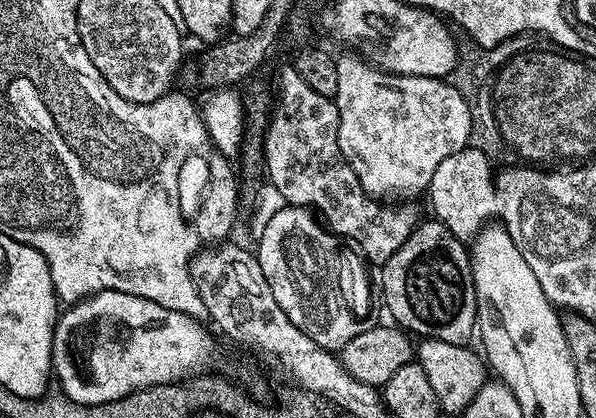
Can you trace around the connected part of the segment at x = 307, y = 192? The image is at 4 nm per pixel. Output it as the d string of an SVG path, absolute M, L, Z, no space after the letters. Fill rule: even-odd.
M287 66L283 77L279 80L279 108L283 112L272 111L270 113L267 131L261 140L262 163L267 164L267 176L271 179L272 186L275 187L272 189L281 198L285 198L288 205L314 210L318 213L322 223L334 232L336 237L354 245L368 265L387 264L389 258L393 258L393 254L397 254L397 250L405 246L405 238L409 238L416 224L420 223L421 216L415 213L414 203L403 202L398 206L384 206L380 201L372 200L367 195L357 174L353 174L351 167L343 162L343 155L337 142L339 115L334 99L317 94L317 90L313 90L313 86L309 86L301 78L301 74L291 66Z

